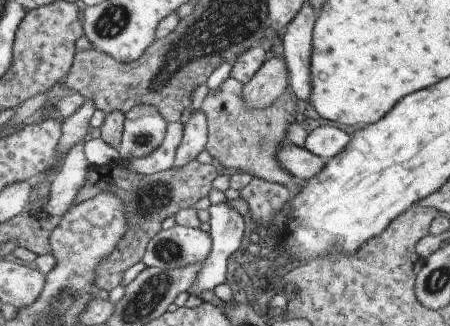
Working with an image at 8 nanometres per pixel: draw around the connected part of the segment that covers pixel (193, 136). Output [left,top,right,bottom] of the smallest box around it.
[172,109,207,167]

